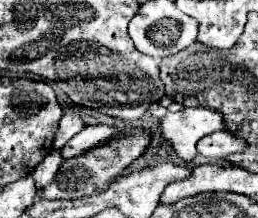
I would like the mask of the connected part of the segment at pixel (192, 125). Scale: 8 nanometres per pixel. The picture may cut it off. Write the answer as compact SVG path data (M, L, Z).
M184 108L180 112L168 112L162 120L162 136L176 148L182 162L196 158L196 144L200 138L224 130L224 120L212 108Z

